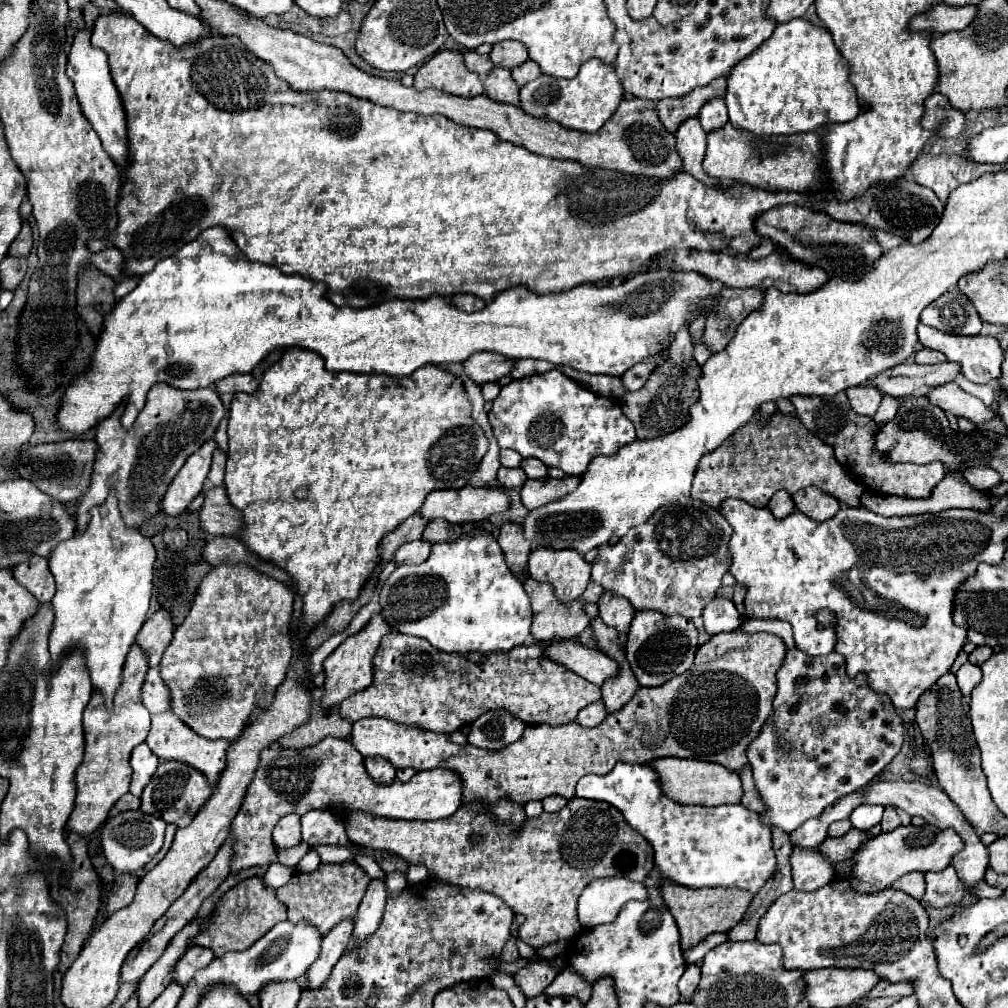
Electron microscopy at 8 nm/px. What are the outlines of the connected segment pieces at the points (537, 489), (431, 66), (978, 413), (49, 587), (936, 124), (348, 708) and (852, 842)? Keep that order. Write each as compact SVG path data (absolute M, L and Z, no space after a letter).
M567 475L563 479L527 479L525 485L521 487L521 501L523 505L533 511L541 505L547 505L551 501L557 501L565 495L569 495L577 485L579 485L579 477Z
M439 51L427 63L423 63L415 75L415 89L441 89L451 95L477 97L483 93L483 81L477 73L467 71L463 65L463 53Z
M947 383L947 385L937 385L927 393L929 403L941 407L943 411L953 413L955 417L967 417L973 423L981 423L987 419L993 419L993 411L989 407L985 407L977 397L965 393L963 389L959 389L955 383Z
M31 557L29 561L15 567L15 579L29 589L41 603L49 603L55 593L55 579L49 571L45 557Z
M933 93L925 99L925 113L921 117L921 127L933 131L941 139L957 137L963 131L965 117L961 111L949 105L949 99L941 93Z
M389 633L381 639L379 649L373 657L373 683L361 693L351 695L345 699L339 709L341 717L349 723L355 723L363 717L383 717L401 725L415 725L419 729L435 731L435 733L453 733L459 731L463 725L473 723L477 717L481 717L487 711L505 709L513 717L521 719L525 725L565 725L575 721L577 713L601 699L601 688L589 683L577 673L571 673L561 663L551 661L545 655L547 643L533 643L533 645L521 645L517 649L511 649L509 653L443 653L433 649L429 641L413 635L403 633Z
M851 829L847 835L843 837L827 837L821 845L819 845L819 853L833 865L853 857L853 853L857 851L857 847L861 847L861 843L867 841L865 831L859 829Z

